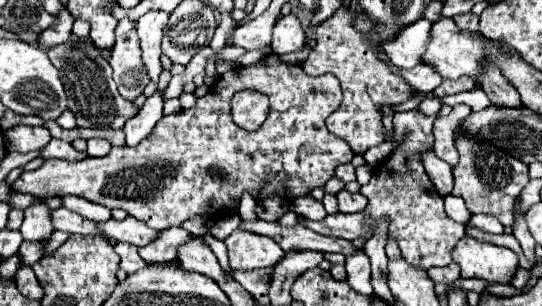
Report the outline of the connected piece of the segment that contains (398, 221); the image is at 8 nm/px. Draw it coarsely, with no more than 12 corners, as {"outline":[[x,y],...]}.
{"outline":[[394,114],[392,154],[356,214],[304,222],[372,238],[388,222],[410,266],[448,266],[466,226],[424,170],[436,116]]}

